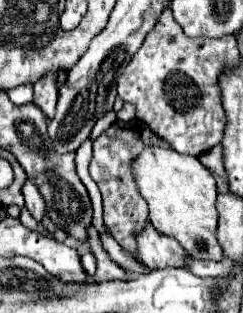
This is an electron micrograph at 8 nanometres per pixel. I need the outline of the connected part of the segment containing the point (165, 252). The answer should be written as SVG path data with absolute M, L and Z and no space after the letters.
M151 224L139 236L139 256L149 270L185 266L189 258L177 240L159 234Z

